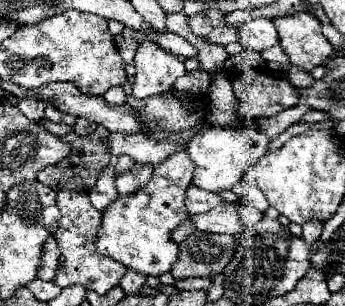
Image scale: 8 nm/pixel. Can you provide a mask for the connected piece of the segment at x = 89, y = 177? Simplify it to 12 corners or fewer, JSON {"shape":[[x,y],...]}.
{"shape":[[98,127],[72,145],[64,161],[38,173],[54,191],[88,191],[108,165],[108,129]]}

